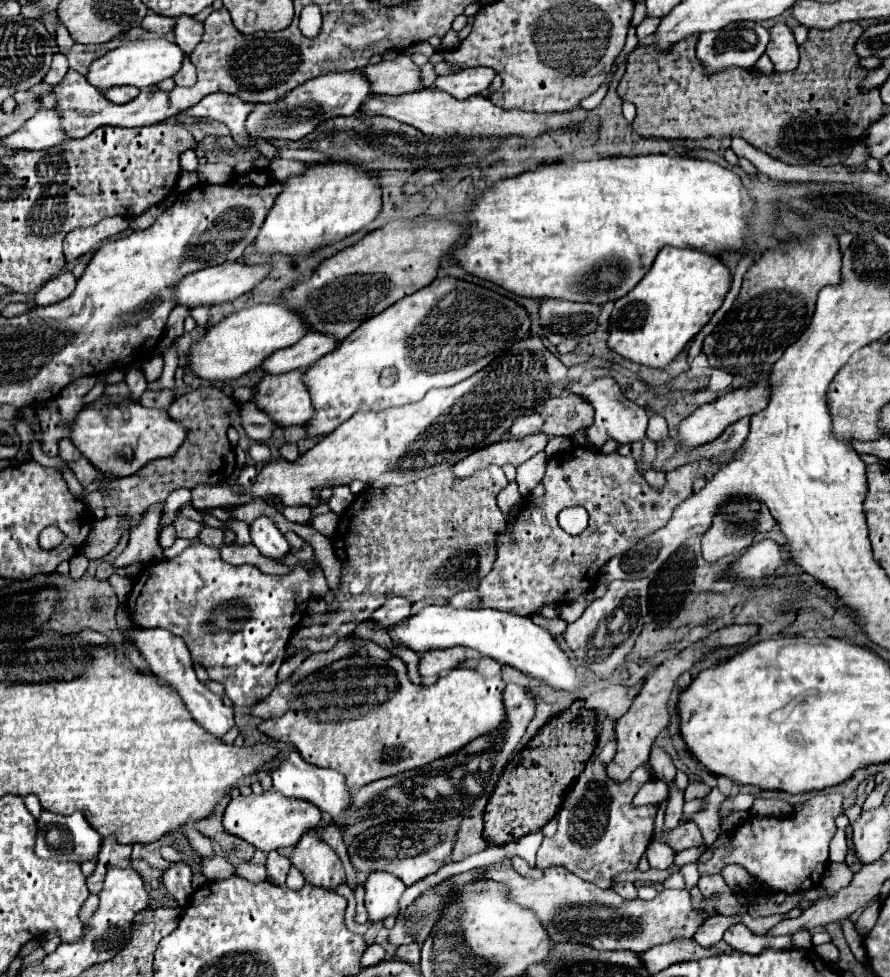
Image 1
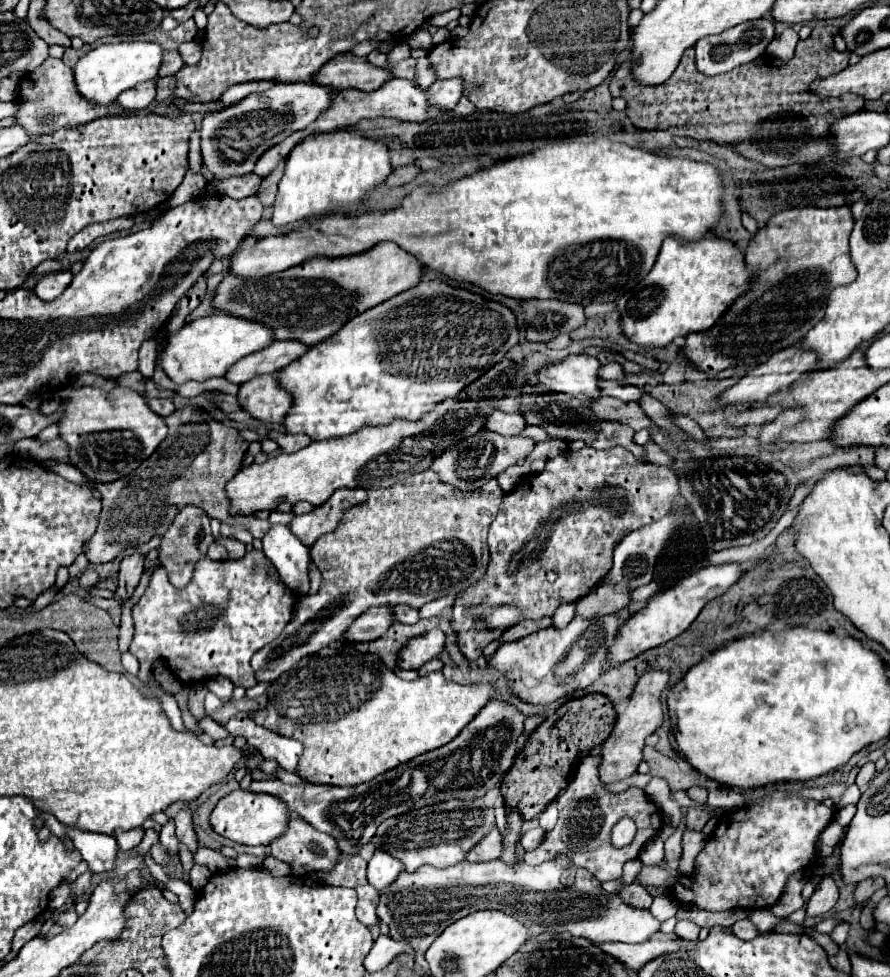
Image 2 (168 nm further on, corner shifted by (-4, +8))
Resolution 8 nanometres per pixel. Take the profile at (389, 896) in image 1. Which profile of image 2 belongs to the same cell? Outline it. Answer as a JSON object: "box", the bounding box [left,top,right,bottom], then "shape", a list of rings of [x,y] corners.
{"box":[368,850,404,890],"shape":[[[376,850],[368,862],[368,882],[376,890],[384,890],[384,886],[390,886],[396,880],[396,874],[400,874],[402,868],[404,866],[398,858],[384,850]]]}

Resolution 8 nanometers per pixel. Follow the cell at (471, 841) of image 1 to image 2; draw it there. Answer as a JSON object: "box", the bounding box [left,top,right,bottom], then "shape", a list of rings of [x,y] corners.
{"box":[466,828,502,862],"shape":[[[494,828],[478,846],[474,846],[474,850],[468,852],[466,860],[468,862],[490,862],[490,860],[500,858],[500,842],[502,842],[502,836]]]}

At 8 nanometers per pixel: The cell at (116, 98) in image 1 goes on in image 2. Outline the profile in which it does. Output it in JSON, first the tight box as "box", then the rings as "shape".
{"box":[118,80,156,110],"shape":[[[148,80],[120,94],[118,104],[128,110],[144,110],[146,106],[150,106],[150,102],[154,102],[154,98],[156,98],[156,82]]]}

